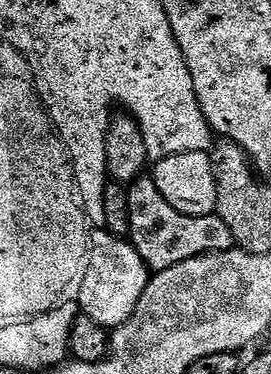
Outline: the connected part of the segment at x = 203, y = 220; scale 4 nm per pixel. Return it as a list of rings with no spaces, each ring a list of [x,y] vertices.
[[[144,176],[137,181],[130,183],[127,186],[127,199],[129,200],[129,241],[134,246],[135,251],[141,256],[141,260],[147,266],[148,271],[158,272],[165,268],[173,268],[173,264],[181,264],[181,260],[189,260],[193,256],[199,256],[201,254],[212,254],[214,250],[229,250],[235,246],[233,236],[229,232],[229,228],[225,224],[225,220],[221,220],[218,214],[206,214],[205,216],[189,216],[185,212],[177,212],[177,208],[173,208],[173,204],[169,204],[165,200],[165,196],[161,196],[161,192],[157,192],[157,184],[154,177]]]

